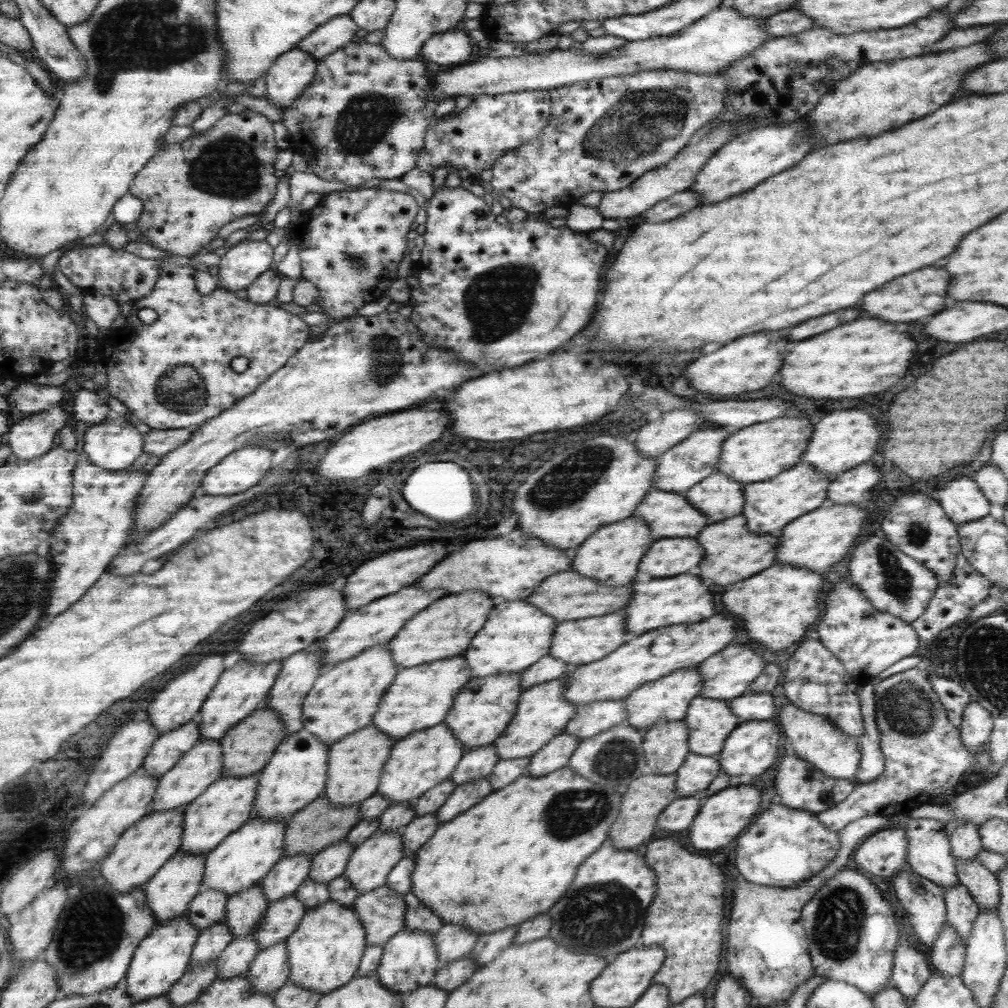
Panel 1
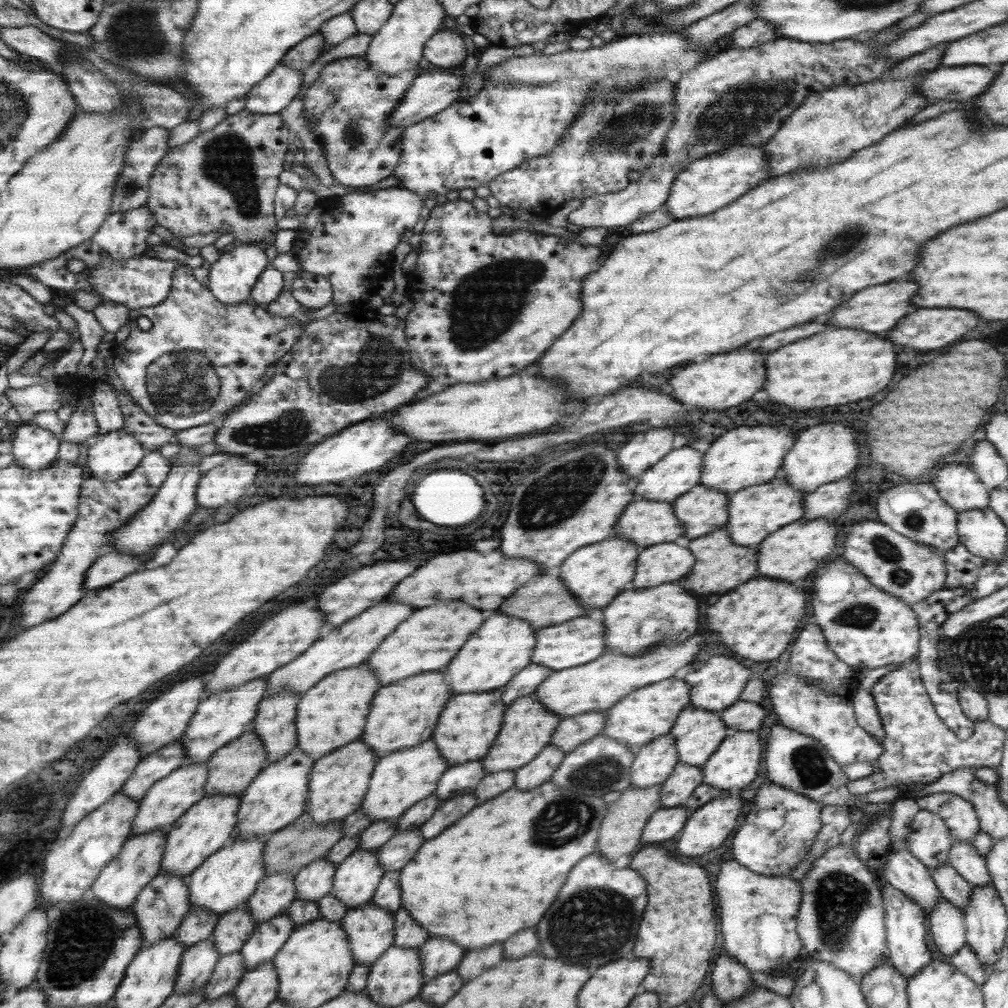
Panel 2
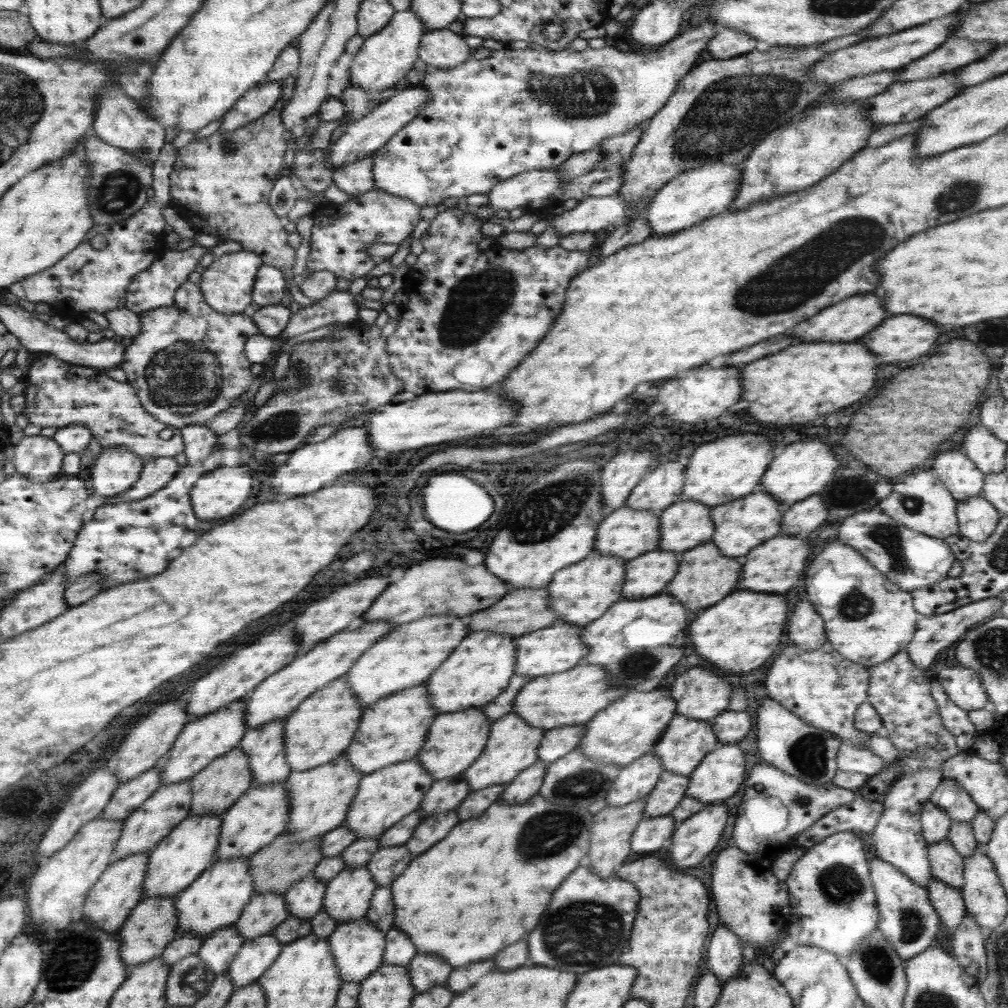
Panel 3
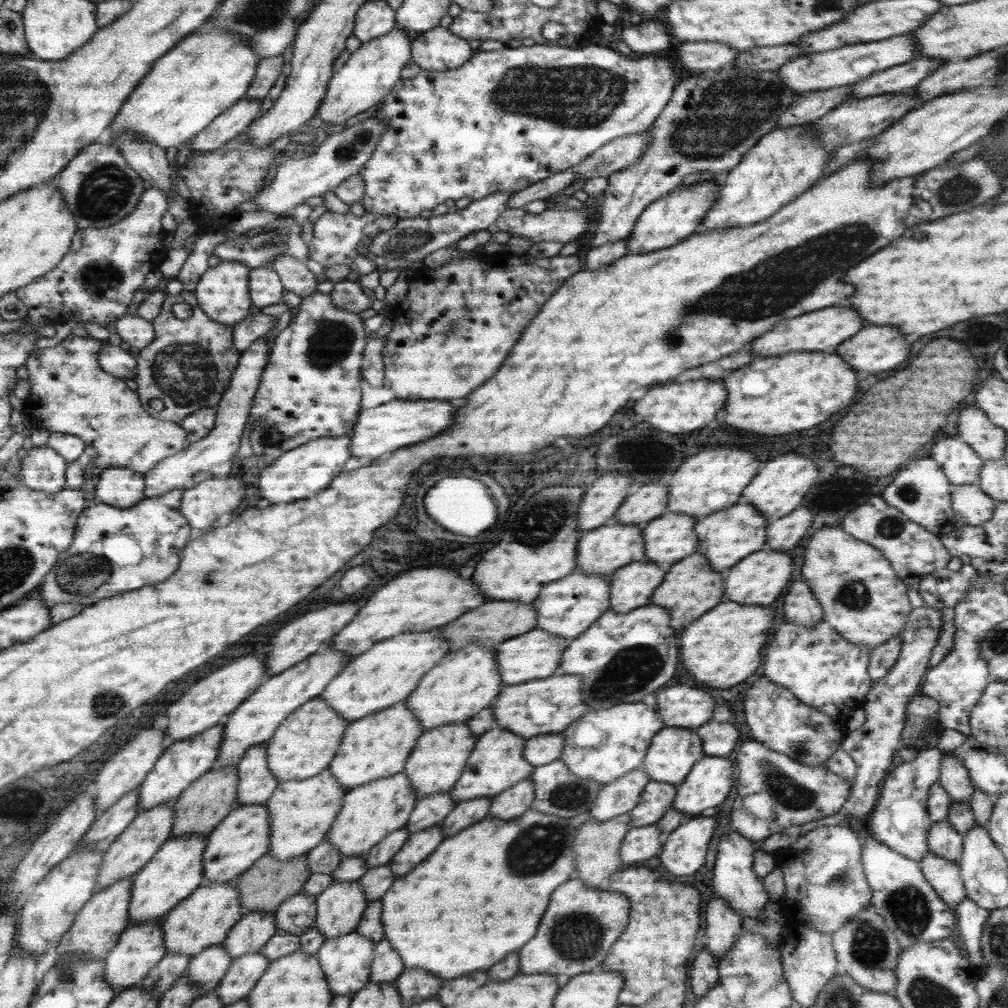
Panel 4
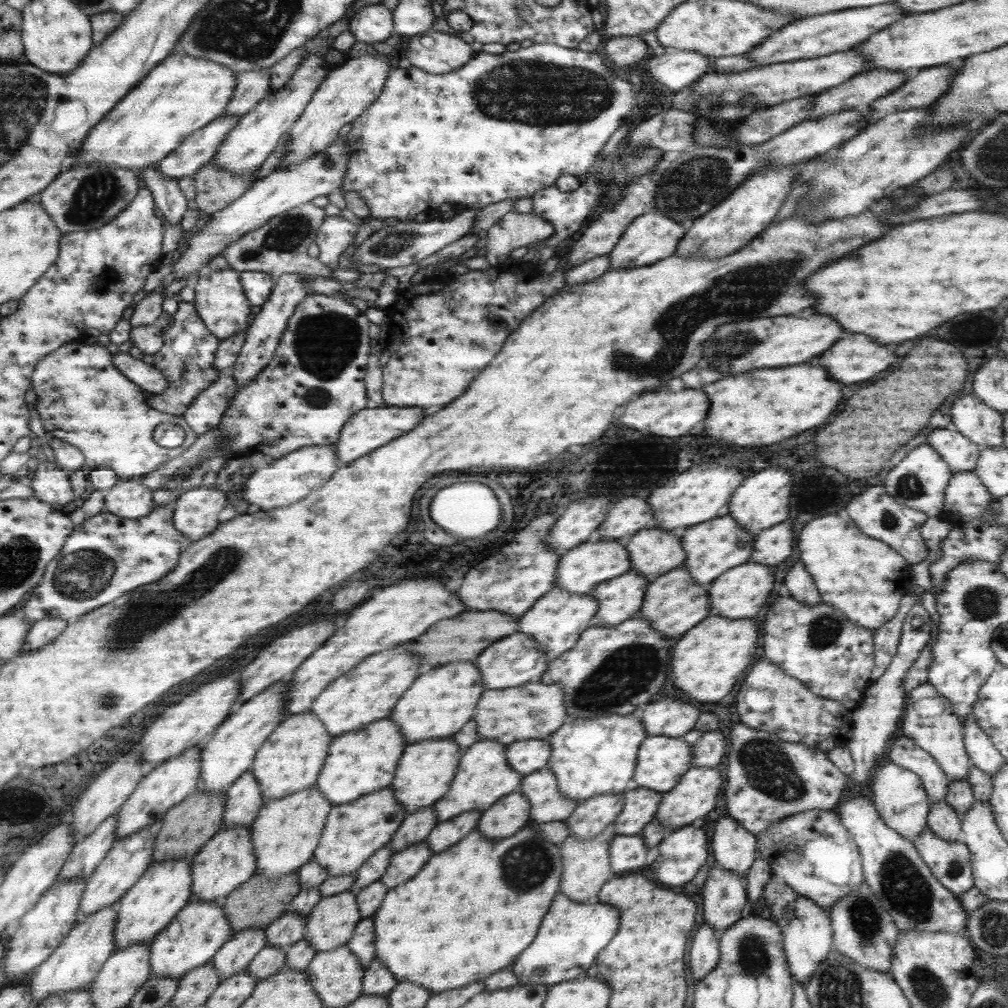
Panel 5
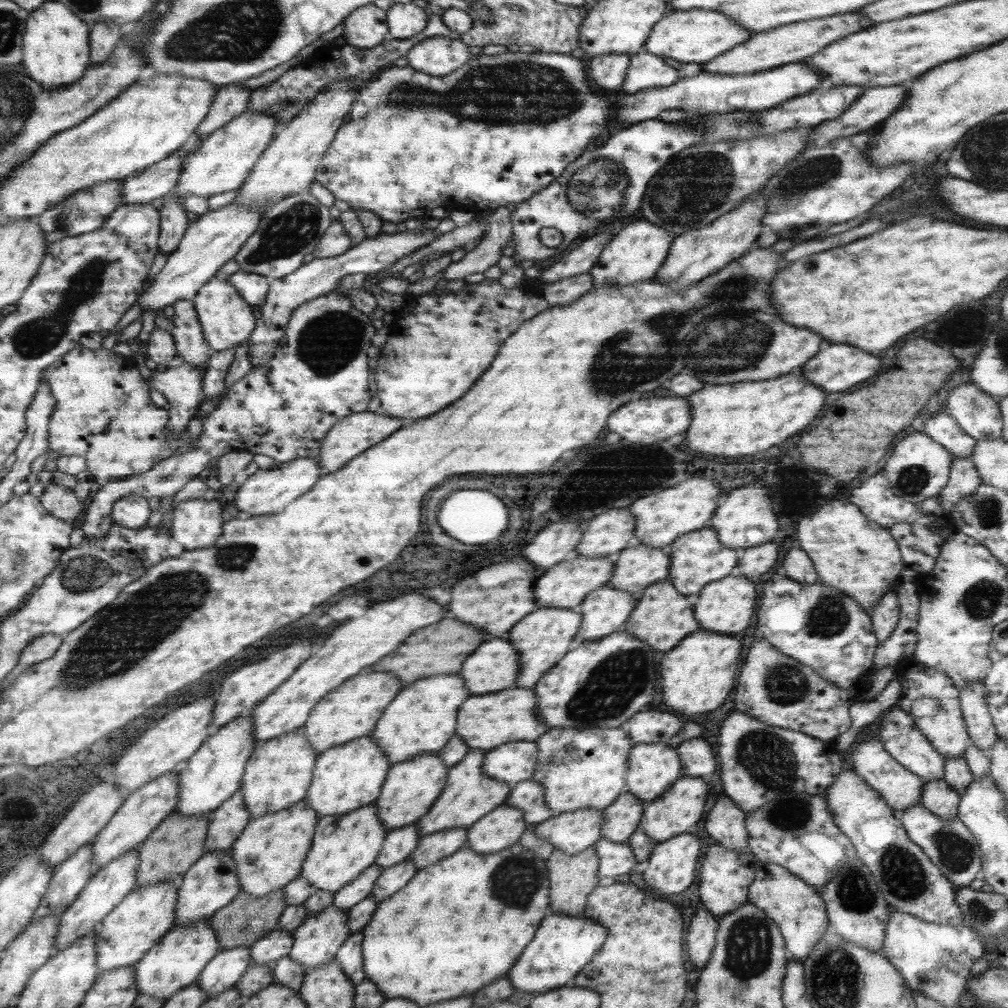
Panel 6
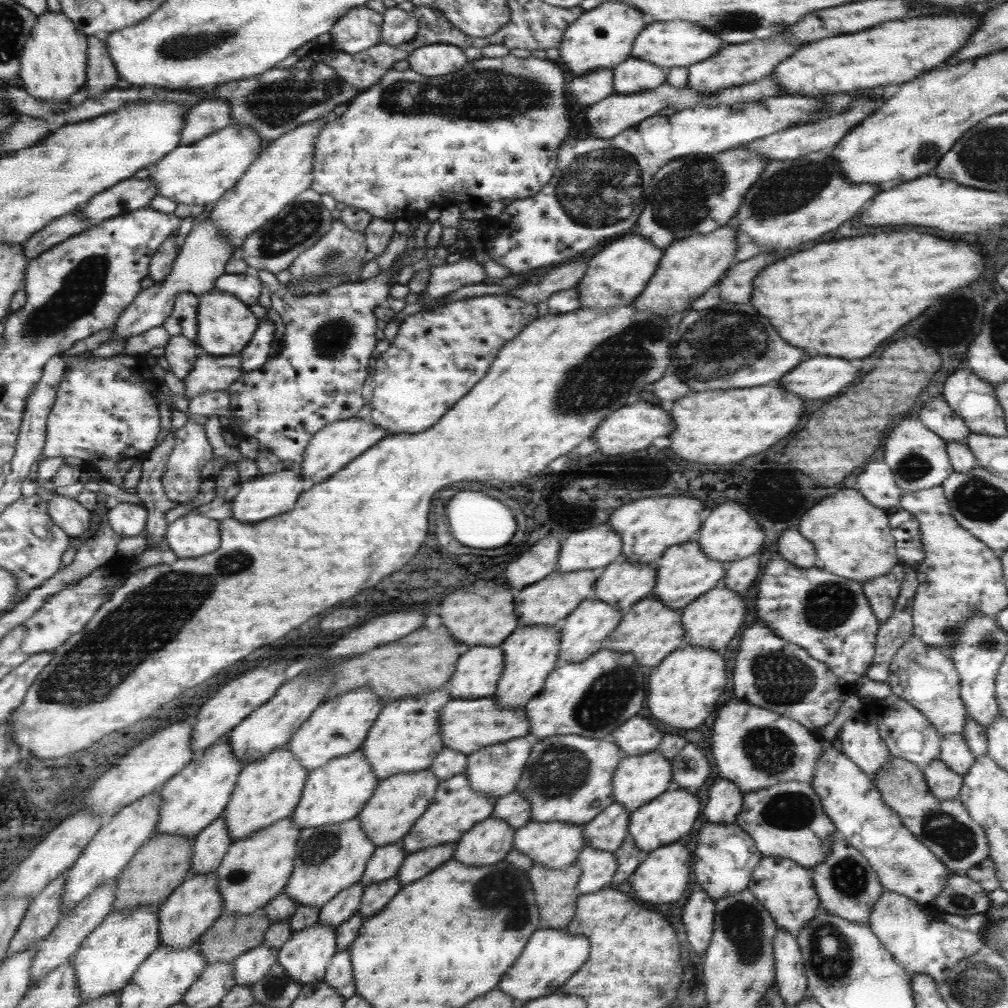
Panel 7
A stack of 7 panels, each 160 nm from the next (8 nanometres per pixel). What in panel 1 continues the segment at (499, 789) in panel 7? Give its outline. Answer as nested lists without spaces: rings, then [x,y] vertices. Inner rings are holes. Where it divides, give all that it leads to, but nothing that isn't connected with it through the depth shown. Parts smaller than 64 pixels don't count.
[[[624,699],[598,700],[576,707],[563,732],[581,740],[604,733],[625,718]]]

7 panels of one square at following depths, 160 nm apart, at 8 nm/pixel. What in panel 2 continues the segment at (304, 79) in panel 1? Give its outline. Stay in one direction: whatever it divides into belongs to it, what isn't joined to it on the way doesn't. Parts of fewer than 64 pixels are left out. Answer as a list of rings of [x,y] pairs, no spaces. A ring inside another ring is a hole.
[[[277,63],[245,96],[248,113],[275,114],[295,98],[301,86],[301,71]]]

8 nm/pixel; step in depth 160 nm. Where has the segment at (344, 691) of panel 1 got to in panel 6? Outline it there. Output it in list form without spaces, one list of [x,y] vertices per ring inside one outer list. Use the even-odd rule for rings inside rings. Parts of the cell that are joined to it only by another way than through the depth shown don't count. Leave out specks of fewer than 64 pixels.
[[[303,726],[254,743],[254,750],[245,763],[238,788],[250,818],[289,808],[303,799],[311,782],[315,759],[316,752],[309,746]]]

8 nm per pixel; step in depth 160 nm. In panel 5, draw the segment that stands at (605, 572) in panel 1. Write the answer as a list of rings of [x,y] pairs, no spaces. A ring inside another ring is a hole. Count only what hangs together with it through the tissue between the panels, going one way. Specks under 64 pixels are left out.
[[[551,587],[518,618],[518,632],[530,636],[538,647],[546,650],[547,660],[551,660],[575,644],[580,632],[592,624],[596,610],[597,601],[593,595],[582,595],[567,592],[561,587]]]

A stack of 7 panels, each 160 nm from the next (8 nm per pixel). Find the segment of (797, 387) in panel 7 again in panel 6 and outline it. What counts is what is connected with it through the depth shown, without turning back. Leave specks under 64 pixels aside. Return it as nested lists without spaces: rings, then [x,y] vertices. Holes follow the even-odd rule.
[[[821,342],[819,352],[807,360],[803,376],[823,392],[847,390],[849,386],[871,378],[879,370],[879,360],[847,344]]]

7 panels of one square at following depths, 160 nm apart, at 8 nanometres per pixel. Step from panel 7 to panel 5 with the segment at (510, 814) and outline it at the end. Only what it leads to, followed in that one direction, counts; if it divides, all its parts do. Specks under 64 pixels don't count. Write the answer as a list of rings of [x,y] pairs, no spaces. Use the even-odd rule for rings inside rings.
[[[547,769],[523,775],[518,788],[529,803],[532,823],[565,820],[580,801],[566,799],[559,791],[553,773]]]

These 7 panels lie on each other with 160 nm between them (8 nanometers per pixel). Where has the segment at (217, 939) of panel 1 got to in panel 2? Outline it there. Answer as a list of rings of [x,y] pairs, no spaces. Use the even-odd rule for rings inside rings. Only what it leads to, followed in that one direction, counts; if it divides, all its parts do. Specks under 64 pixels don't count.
[[[210,936],[188,946],[179,961],[177,978],[173,985],[174,993],[189,994],[191,991],[202,990],[219,955]]]

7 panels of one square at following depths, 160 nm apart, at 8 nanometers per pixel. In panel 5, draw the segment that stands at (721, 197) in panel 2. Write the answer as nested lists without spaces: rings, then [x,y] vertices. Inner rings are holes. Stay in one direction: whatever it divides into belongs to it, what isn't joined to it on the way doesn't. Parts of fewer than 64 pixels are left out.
[[[652,209],[645,214],[636,216],[621,233],[619,240],[607,254],[608,269],[640,267],[656,263],[657,260],[666,259],[675,252],[675,247],[683,236],[684,228],[661,211]]]

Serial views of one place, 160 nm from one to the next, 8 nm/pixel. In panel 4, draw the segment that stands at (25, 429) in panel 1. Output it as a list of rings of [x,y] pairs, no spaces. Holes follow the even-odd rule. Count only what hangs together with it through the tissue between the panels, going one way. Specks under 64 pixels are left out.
[[[49,446],[32,447],[20,459],[19,480],[34,491],[54,493],[64,487],[66,460]]]

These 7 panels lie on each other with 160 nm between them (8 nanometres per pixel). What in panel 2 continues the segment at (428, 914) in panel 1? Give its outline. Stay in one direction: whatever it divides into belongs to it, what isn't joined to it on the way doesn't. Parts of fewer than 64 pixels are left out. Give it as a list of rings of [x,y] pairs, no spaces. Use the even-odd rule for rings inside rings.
[[[399,907],[393,914],[393,945],[416,951],[428,939],[427,932],[409,916],[405,908]]]

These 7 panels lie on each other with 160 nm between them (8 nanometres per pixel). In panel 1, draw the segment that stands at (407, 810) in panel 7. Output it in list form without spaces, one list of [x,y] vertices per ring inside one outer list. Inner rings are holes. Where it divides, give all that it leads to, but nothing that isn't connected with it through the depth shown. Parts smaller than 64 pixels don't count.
[[[498,672],[484,677],[470,678],[464,684],[464,687],[457,692],[444,718],[444,723],[451,729],[454,739],[461,743],[464,752],[492,743],[505,730],[506,723],[511,720],[518,696],[522,691],[519,686],[520,673]]]

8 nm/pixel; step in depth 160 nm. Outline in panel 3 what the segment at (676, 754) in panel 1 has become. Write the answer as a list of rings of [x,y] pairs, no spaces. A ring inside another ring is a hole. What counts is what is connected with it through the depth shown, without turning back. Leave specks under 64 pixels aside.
[[[653,750],[622,766],[611,788],[605,793],[606,805],[618,807],[645,797],[657,782],[661,771],[660,760]]]

